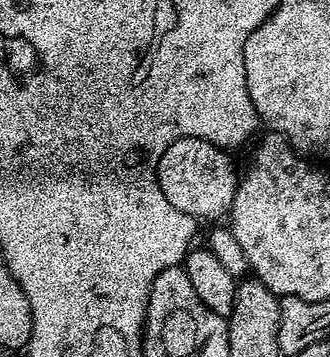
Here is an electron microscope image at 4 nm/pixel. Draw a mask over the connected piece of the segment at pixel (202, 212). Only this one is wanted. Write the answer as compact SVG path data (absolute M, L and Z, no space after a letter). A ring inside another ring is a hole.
M179 138L176 139L175 142L171 144L167 148L167 150L164 151L163 155L160 156L160 160L157 163L157 181L160 184L160 190L163 191L163 196L165 199L167 199L167 202L171 204L175 208L175 210L180 210L183 212L183 214L191 214L191 216L196 220L203 220L203 218L207 220L213 220L209 222L215 222L218 220L215 220L217 218L224 219L230 210L230 206L233 205L234 202L234 196L237 193L237 182L239 179L239 172L236 172L235 170L235 164L228 153L230 152L228 149L225 149L224 147L221 147L218 144L211 143L210 140L207 139L201 139L201 138Z

